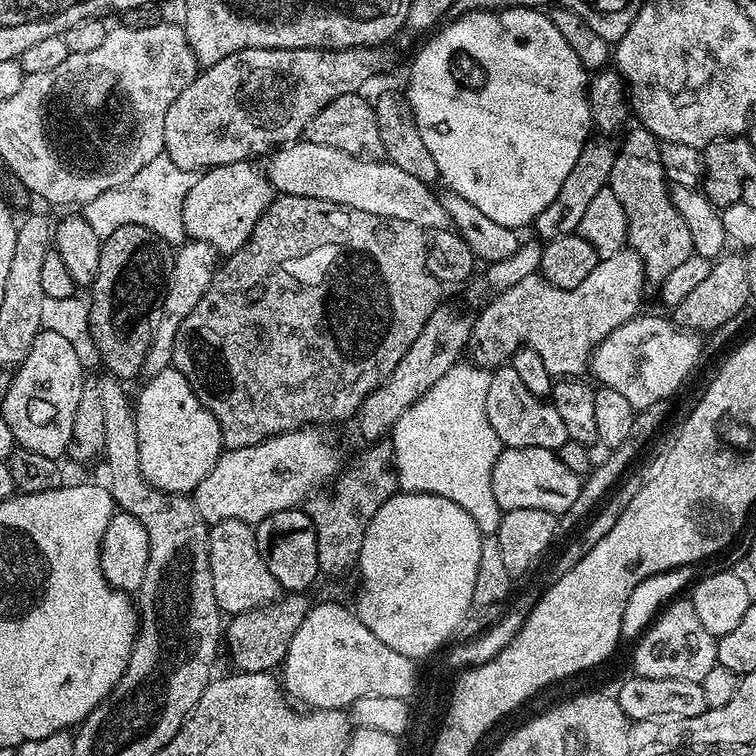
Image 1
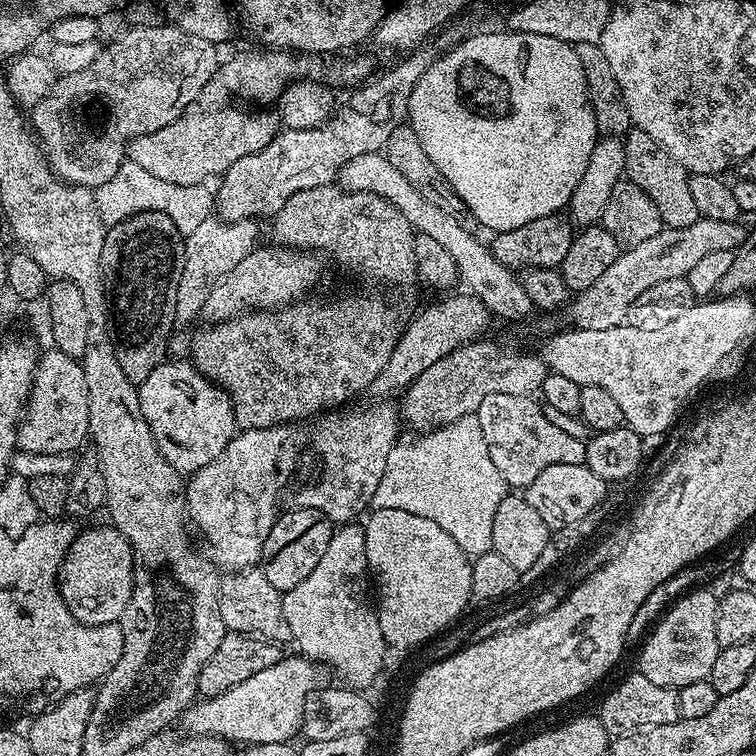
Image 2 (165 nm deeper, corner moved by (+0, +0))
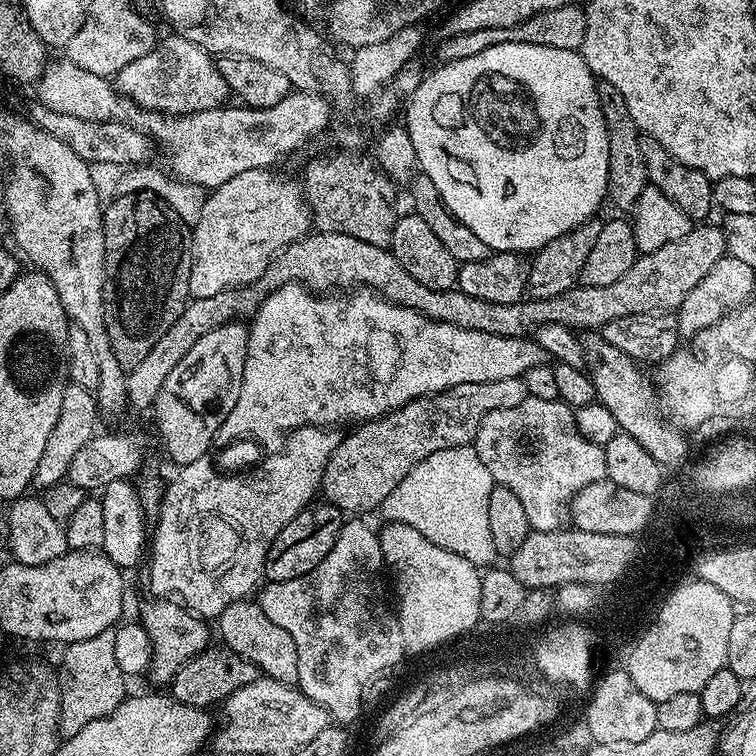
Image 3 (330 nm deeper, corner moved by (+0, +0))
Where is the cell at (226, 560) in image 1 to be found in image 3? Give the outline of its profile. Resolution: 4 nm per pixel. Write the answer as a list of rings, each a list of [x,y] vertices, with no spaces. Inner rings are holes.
[[[245,598],[226,606],[218,617],[220,636],[223,647],[234,650],[242,658],[246,658],[263,675],[269,676],[283,684],[295,685],[298,681],[298,646],[294,646],[294,638],[282,630],[282,626],[274,626],[270,618],[262,610],[259,602]]]

